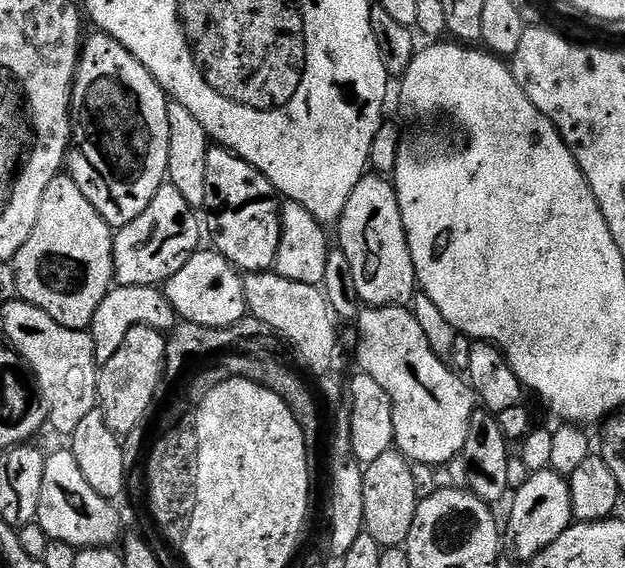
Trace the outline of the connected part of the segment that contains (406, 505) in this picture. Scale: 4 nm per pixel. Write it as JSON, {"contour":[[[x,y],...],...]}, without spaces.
{"contour":[[[396,448],[387,450],[379,459],[363,469],[363,519],[365,532],[379,543],[382,550],[404,546],[411,535],[411,523],[415,523],[415,511],[419,500],[414,466]]]}

